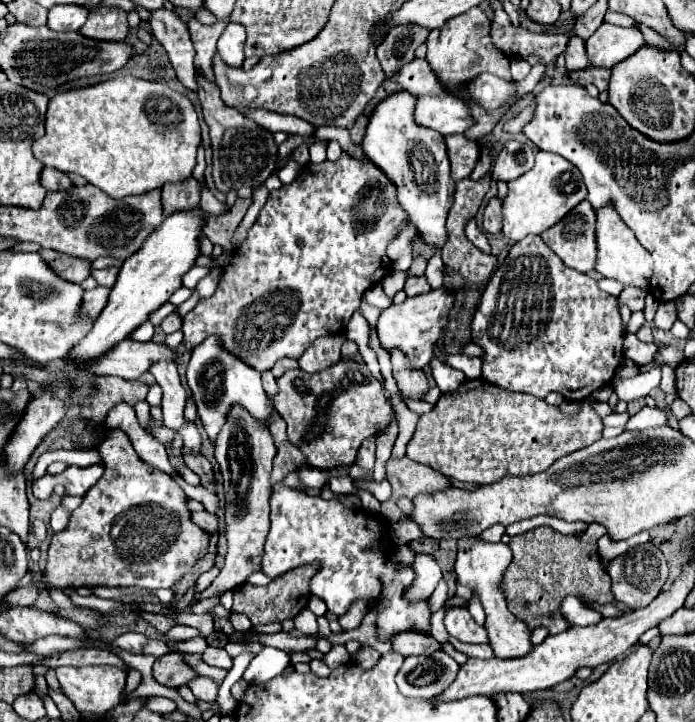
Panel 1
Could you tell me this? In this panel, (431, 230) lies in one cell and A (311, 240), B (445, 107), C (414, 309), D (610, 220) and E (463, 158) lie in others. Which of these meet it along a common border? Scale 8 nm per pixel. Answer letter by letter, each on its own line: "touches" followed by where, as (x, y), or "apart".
A: touches (392, 182)
B: touches (423, 124)
C: apart
D: apart
E: touches (448, 161)

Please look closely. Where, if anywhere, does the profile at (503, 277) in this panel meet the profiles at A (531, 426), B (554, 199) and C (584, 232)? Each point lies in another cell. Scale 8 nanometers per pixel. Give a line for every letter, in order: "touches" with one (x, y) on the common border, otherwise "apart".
A: touches (511, 390)
B: touches (528, 234)
C: touches (560, 257)

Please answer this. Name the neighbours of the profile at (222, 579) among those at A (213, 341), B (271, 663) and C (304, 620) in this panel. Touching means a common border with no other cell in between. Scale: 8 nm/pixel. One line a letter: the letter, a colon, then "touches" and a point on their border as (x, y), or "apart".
A: touches (246, 410)
B: apart
C: apart

